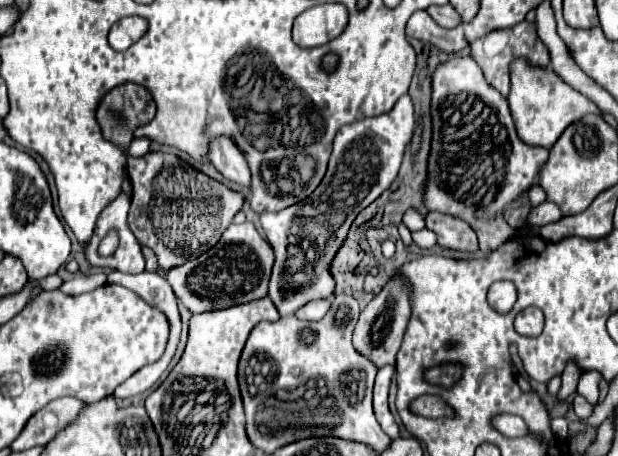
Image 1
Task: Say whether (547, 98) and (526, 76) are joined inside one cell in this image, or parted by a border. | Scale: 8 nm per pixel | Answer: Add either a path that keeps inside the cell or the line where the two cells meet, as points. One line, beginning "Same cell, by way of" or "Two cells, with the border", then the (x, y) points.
Same cell, by way of (531, 93)

